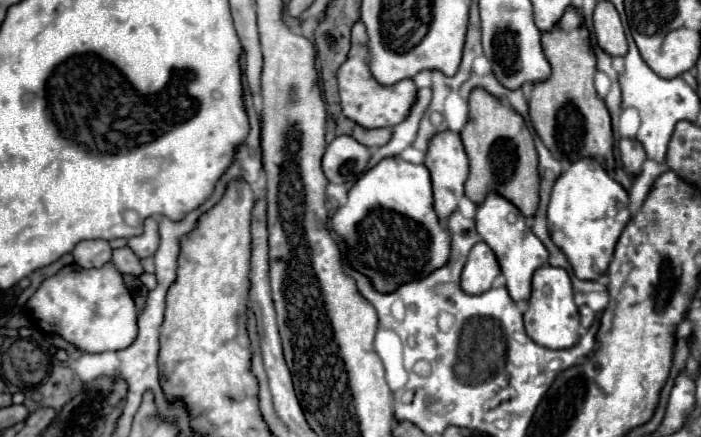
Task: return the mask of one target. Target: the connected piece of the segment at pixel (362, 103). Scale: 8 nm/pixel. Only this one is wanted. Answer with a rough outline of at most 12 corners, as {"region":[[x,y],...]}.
{"region":[[353,26],[337,70],[343,114],[363,128],[395,126],[415,102],[411,80],[379,86],[367,34]]}

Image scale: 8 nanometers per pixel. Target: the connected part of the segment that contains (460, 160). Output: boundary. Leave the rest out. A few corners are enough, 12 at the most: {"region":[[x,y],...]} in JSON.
{"region":[[441,130],[429,140],[435,210],[445,222],[467,180],[461,136]]}

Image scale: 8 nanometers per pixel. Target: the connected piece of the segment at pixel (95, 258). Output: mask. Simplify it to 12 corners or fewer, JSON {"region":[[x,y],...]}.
{"region":[[83,240],[73,258],[81,268],[101,268],[111,260],[107,240]]}

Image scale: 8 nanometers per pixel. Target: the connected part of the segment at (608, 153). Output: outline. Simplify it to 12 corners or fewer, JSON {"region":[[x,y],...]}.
{"region":[[569,6],[541,32],[551,76],[529,116],[559,160],[613,174],[611,116],[589,30]]}

